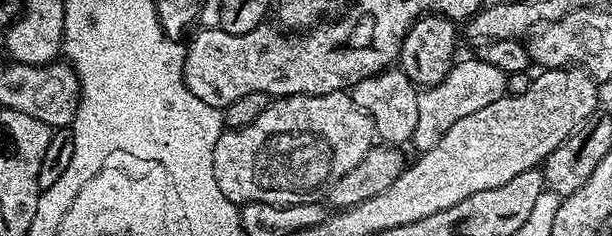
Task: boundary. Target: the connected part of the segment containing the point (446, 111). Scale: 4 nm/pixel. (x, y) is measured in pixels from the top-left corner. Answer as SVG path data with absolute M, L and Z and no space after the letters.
M481 58L457 60L451 67L449 77L444 82L423 88L417 97L416 128L413 130L411 144L419 152L434 148L444 135L463 117L484 109L487 105L503 98L507 92L507 76L502 70Z

